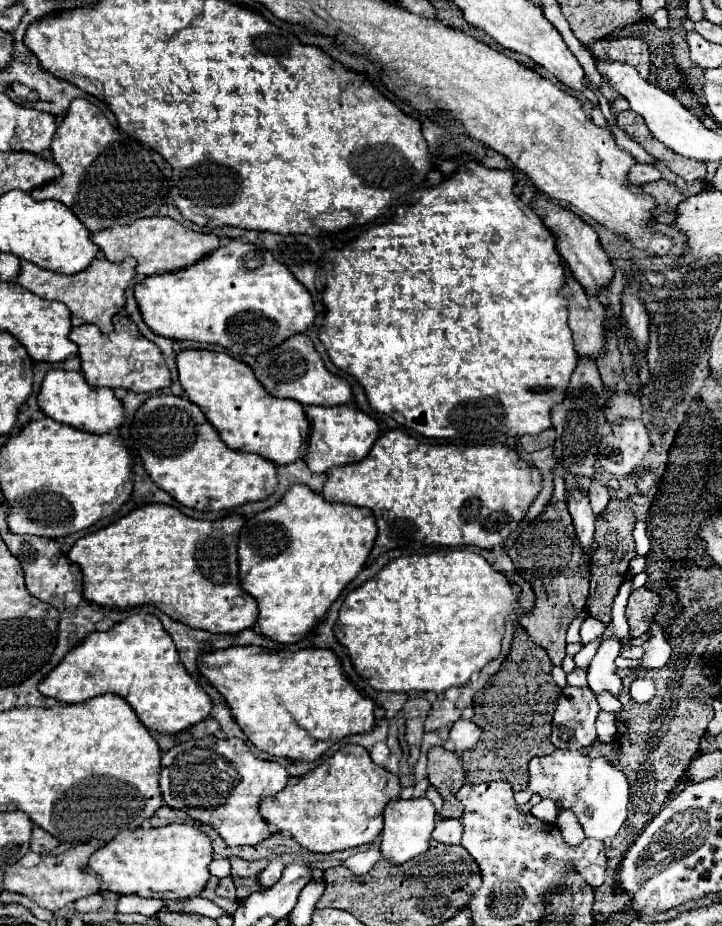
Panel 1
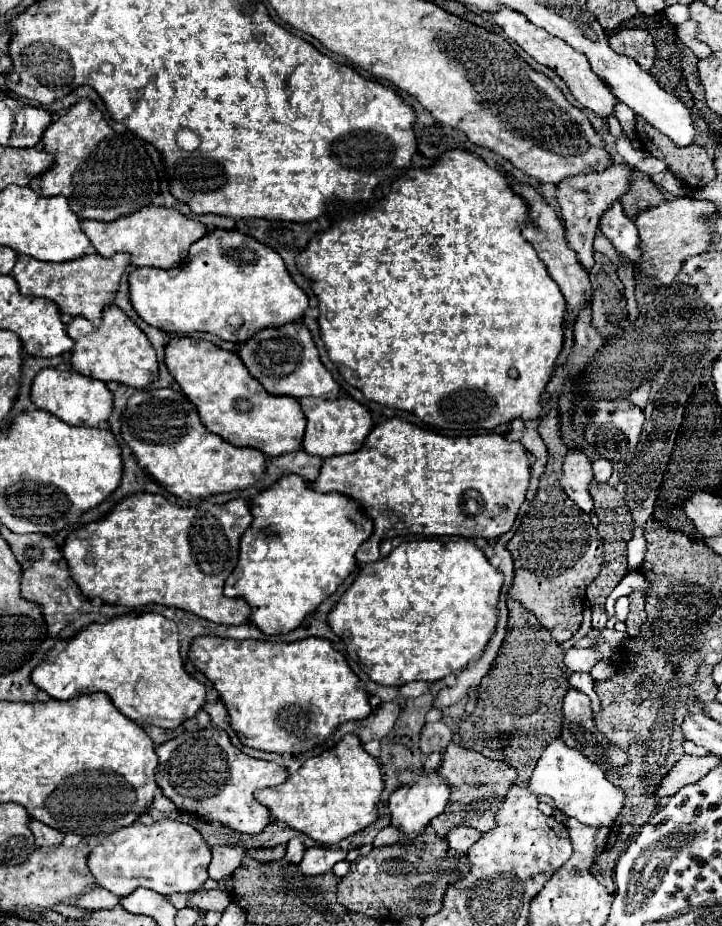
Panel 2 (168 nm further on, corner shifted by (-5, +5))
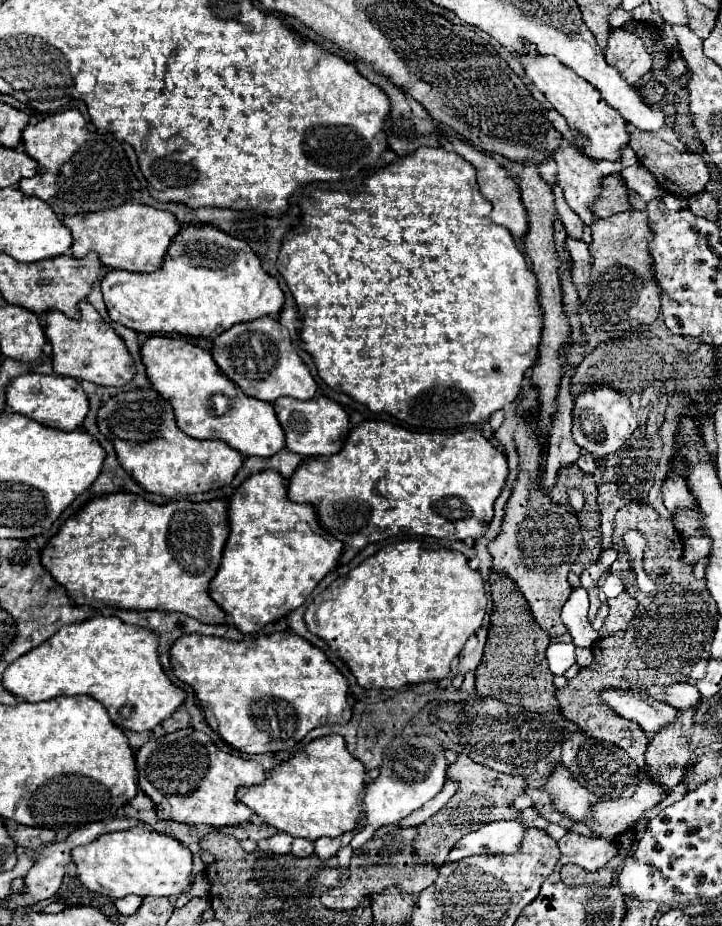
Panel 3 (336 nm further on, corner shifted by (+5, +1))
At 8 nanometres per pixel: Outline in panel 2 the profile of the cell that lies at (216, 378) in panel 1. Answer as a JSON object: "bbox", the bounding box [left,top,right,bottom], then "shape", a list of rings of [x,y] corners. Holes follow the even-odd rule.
{"bbox":[165,337,307,457],"shape":[[[181,337],[167,343],[165,363],[211,433],[217,433],[235,447],[255,447],[267,457],[301,449],[307,419],[299,401],[285,395],[269,395],[265,387],[249,375],[237,353],[225,351],[211,341]]]}

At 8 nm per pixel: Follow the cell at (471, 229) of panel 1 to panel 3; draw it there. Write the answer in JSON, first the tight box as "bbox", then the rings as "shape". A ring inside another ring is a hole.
{"bbox":[277,147,541,433],"shape":[[[419,147],[415,153],[411,155],[403,155],[399,157],[397,161],[389,163],[387,167],[383,169],[377,169],[373,173],[369,173],[363,181],[363,185],[359,189],[353,189],[352,191],[346,190],[323,190],[317,189],[306,200],[301,201],[301,213],[303,213],[303,219],[301,219],[301,225],[295,227],[295,231],[291,229],[285,239],[283,239],[283,245],[281,245],[281,251],[279,251],[279,259],[277,259],[277,271],[281,273],[281,277],[285,279],[285,283],[289,285],[293,297],[295,297],[295,305],[297,305],[297,311],[301,315],[301,321],[303,321],[303,327],[301,327],[301,343],[303,343],[303,349],[313,357],[315,365],[317,365],[317,371],[319,371],[319,377],[335,391],[341,391],[345,395],[349,395],[351,399],[367,405],[373,413],[389,413],[391,417],[399,419],[399,421],[405,421],[409,423],[411,427],[417,427],[417,429],[423,429],[423,431],[437,431],[437,433],[451,433],[451,431],[457,431],[459,427],[467,425],[467,423],[481,423],[485,421],[493,411],[497,409],[503,409],[507,405],[511,405],[517,395],[519,395],[519,389],[521,389],[521,383],[523,383],[523,377],[525,377],[525,371],[535,365],[535,355],[539,353],[539,335],[541,335],[541,307],[537,303],[537,279],[533,275],[531,269],[527,269],[527,263],[525,263],[525,257],[523,253],[519,253],[517,245],[513,243],[513,237],[511,233],[501,227],[501,225],[495,225],[491,221],[491,203],[479,193],[477,189],[477,181],[475,181],[475,169],[463,159],[459,157],[455,151],[447,151],[443,147]]]}

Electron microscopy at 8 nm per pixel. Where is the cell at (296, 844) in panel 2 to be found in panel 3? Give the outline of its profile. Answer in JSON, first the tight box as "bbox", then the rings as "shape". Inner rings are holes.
{"bbox":[291,839,315,857],"shape":[[[295,839],[291,853],[295,857],[309,857],[313,853],[313,847],[315,847],[315,843],[309,841],[309,839]]]}

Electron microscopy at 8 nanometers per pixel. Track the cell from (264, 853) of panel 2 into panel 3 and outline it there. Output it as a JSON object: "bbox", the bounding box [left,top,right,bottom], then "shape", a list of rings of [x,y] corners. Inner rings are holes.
{"bbox":[259,833,293,853],"shape":[[[277,833],[269,839],[259,841],[259,849],[271,851],[271,853],[291,853],[291,843],[293,843],[293,837],[289,837],[287,833]]]}

